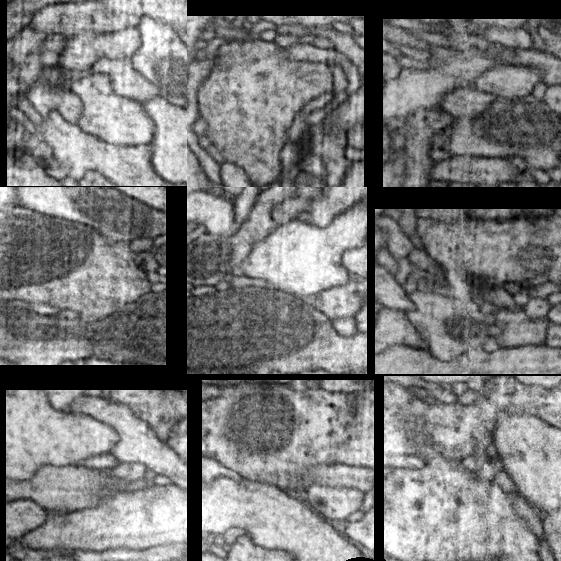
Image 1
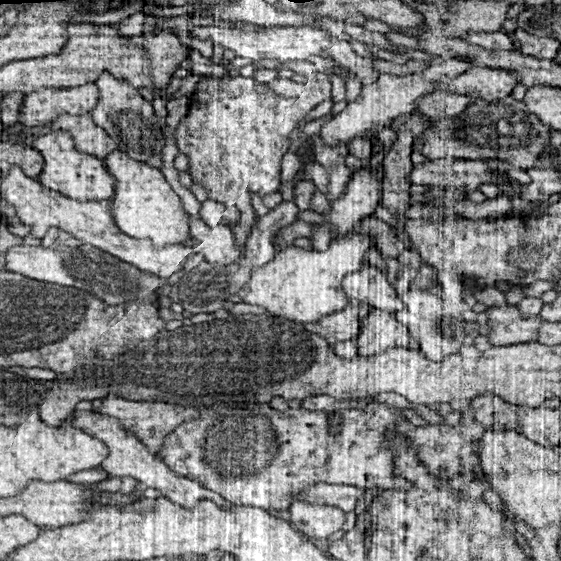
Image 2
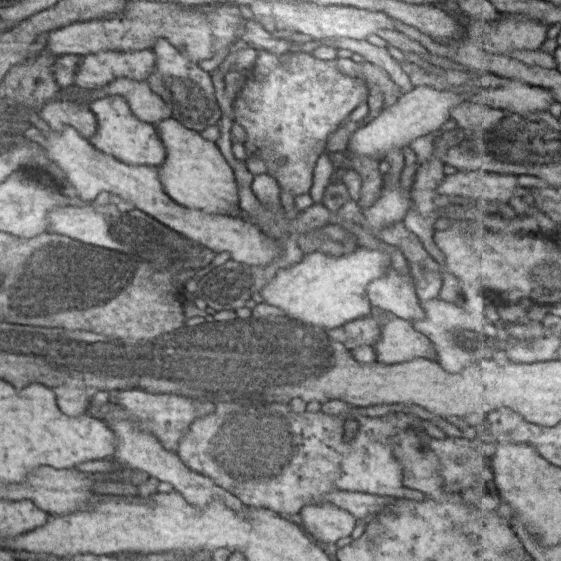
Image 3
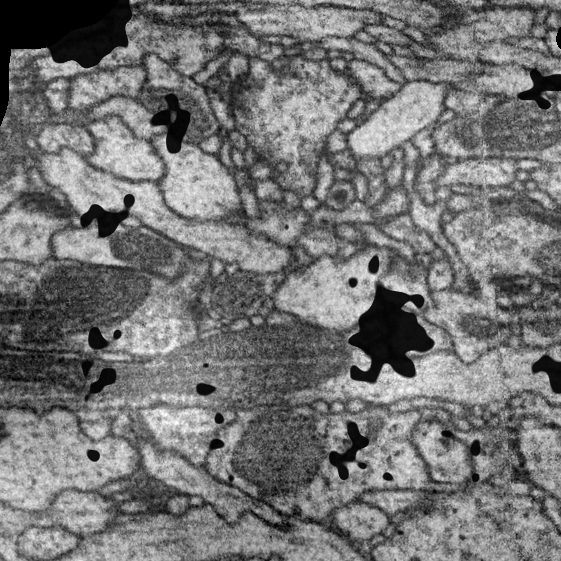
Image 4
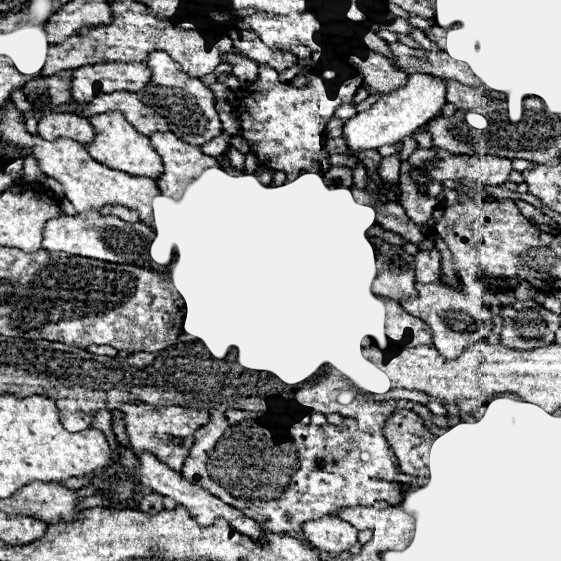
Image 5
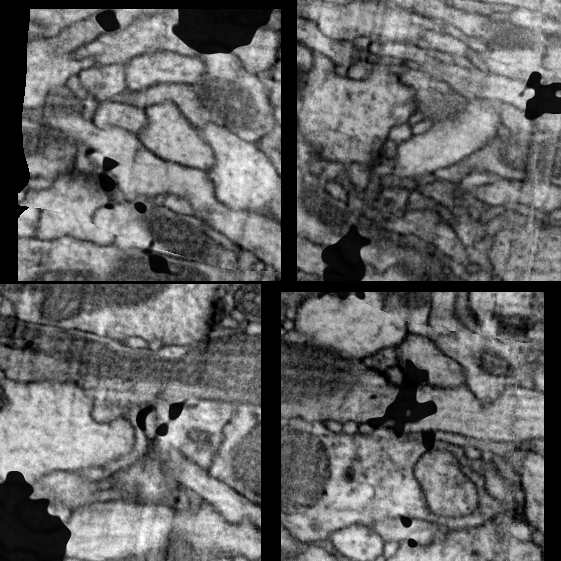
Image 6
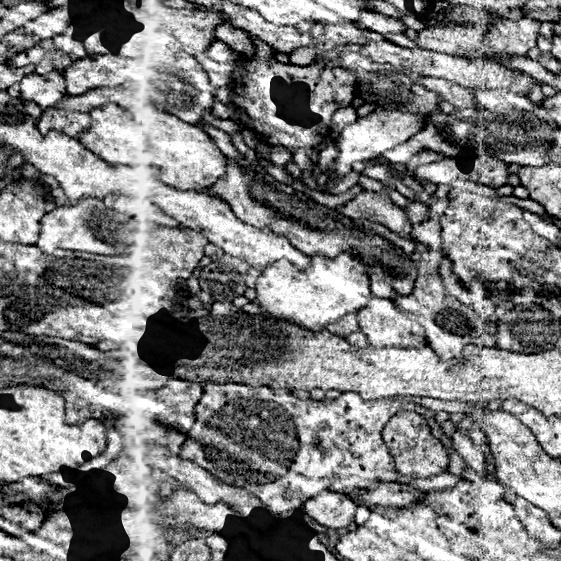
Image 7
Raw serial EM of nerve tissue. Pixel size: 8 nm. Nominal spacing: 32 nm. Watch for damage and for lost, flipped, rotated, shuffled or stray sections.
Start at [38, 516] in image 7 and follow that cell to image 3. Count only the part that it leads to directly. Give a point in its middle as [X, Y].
[9, 520]

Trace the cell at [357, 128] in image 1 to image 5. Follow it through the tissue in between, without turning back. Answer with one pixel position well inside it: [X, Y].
[389, 168]

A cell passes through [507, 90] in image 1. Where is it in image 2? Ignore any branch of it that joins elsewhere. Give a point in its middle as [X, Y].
[491, 84]

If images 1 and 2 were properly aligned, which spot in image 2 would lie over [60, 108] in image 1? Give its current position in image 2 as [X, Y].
[22, 166]

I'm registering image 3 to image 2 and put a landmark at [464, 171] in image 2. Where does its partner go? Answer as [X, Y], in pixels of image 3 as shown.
[496, 186]

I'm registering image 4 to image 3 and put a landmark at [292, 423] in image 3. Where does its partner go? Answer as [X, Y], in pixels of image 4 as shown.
[316, 426]

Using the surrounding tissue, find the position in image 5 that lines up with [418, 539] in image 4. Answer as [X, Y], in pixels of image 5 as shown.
[383, 530]

